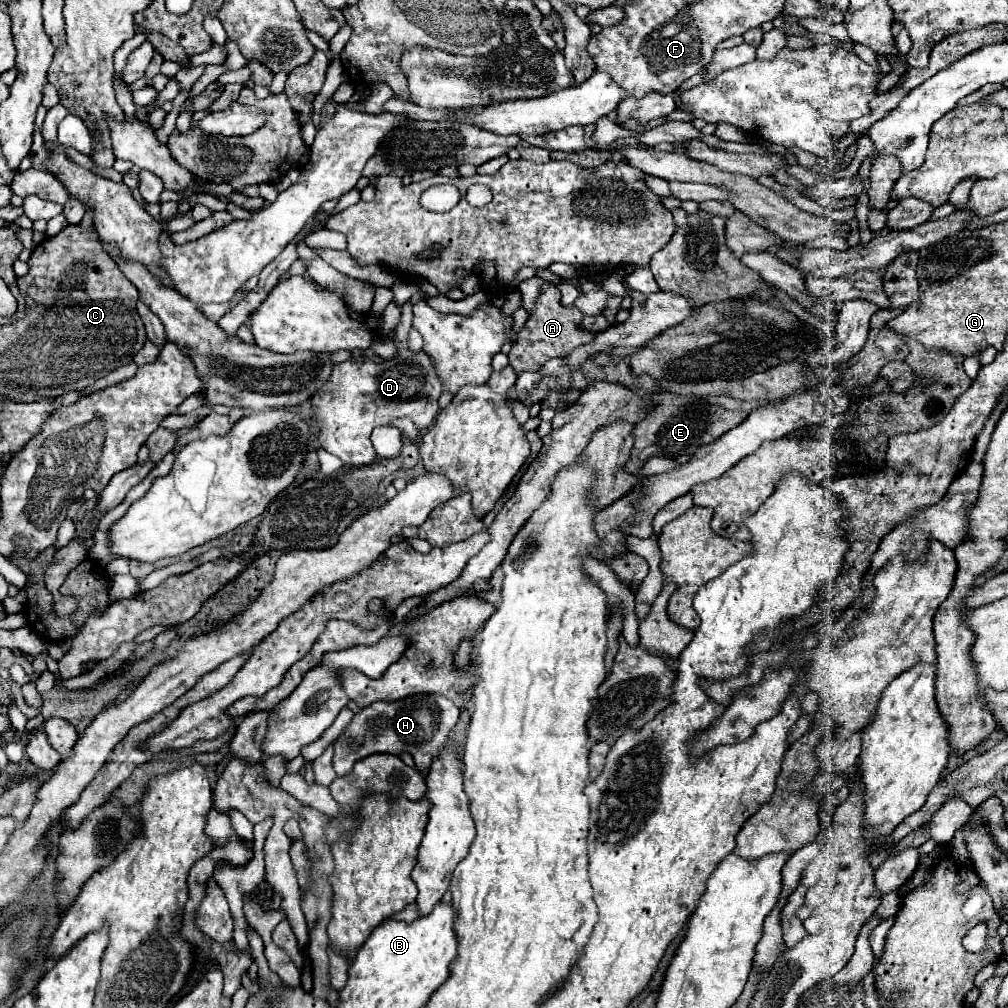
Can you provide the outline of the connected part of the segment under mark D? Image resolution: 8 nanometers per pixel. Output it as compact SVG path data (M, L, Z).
M406 343L398 345L400 355L384 363L372 363L368 357L364 363L344 361L332 369L330 379L312 395L314 419L318 423L320 447L350 467L362 467L376 461L376 453L370 443L370 433L378 425L390 425L392 419L408 415L418 429L428 429L440 407L438 397L442 383L434 373L430 357L424 353L412 353Z

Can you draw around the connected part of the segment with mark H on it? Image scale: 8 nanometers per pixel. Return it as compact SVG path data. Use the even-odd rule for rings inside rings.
M414 695L394 703L384 703L384 701L374 703L366 709L360 709L352 717L350 725L336 739L332 767L336 775L346 775L352 771L356 761L368 755L374 753L398 755L400 751L408 751L414 757L418 771L426 775L430 771L434 757L438 757L442 745L446 743L450 729L456 725L458 717L460 709L454 707L454 703L450 703L446 697L438 695Z

